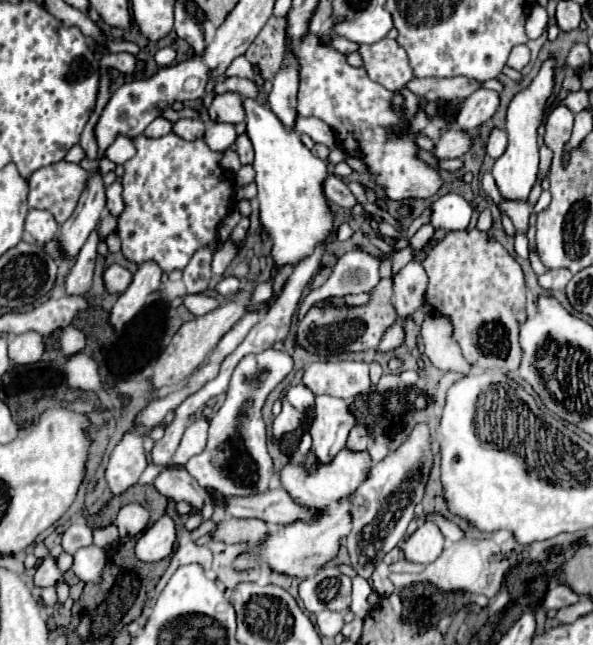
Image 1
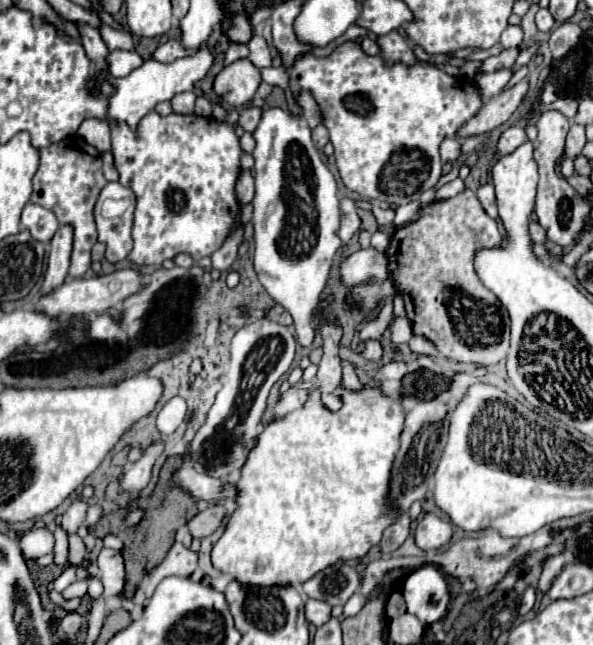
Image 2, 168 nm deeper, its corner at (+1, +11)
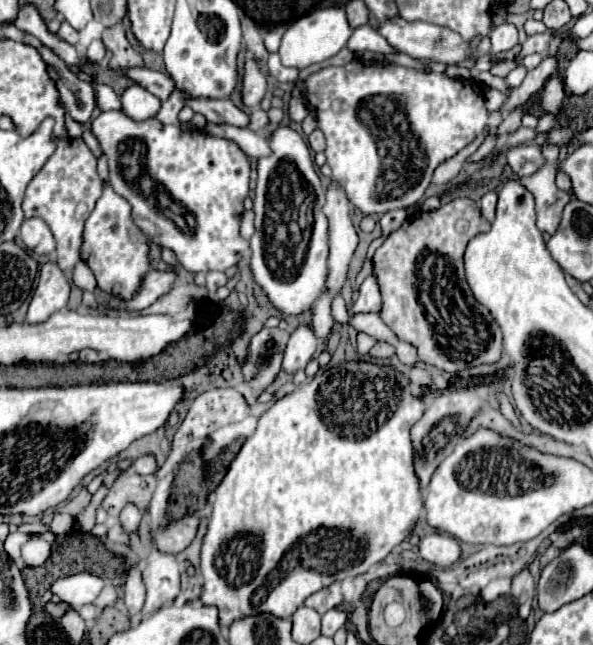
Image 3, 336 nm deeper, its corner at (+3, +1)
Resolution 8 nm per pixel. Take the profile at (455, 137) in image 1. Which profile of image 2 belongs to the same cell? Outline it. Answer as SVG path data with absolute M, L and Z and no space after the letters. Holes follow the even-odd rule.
M523 78L513 88L507 88L499 96L493 96L489 102L485 102L485 106L479 110L479 114L475 118L471 118L459 130L459 138L487 134L493 128L507 122L511 118L511 114L517 110L517 106L521 104L521 100L525 98L527 90L529 90L529 78Z

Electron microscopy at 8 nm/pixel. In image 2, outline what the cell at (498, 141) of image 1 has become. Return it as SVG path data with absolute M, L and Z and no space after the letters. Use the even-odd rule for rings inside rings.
M511 126L507 128L501 136L499 136L499 142L497 142L497 148L499 148L499 154L511 154L515 152L515 148L519 148L519 144L525 144L527 142L527 134L523 128L519 126Z

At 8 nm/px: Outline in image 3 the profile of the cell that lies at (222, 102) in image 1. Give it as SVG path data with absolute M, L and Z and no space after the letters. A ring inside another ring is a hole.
M247 56L243 66L243 88L241 88L241 100L249 108L259 108L259 102L267 94L267 78L259 70L259 64L253 56Z

